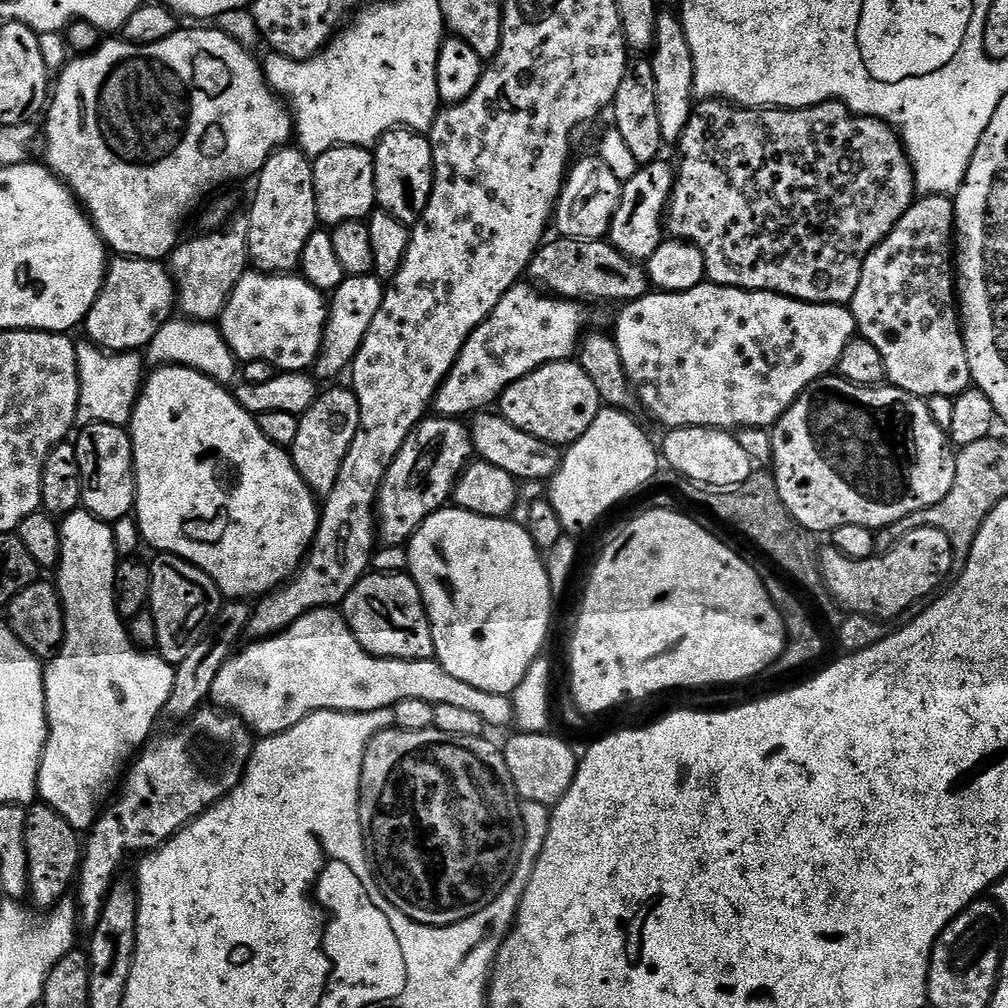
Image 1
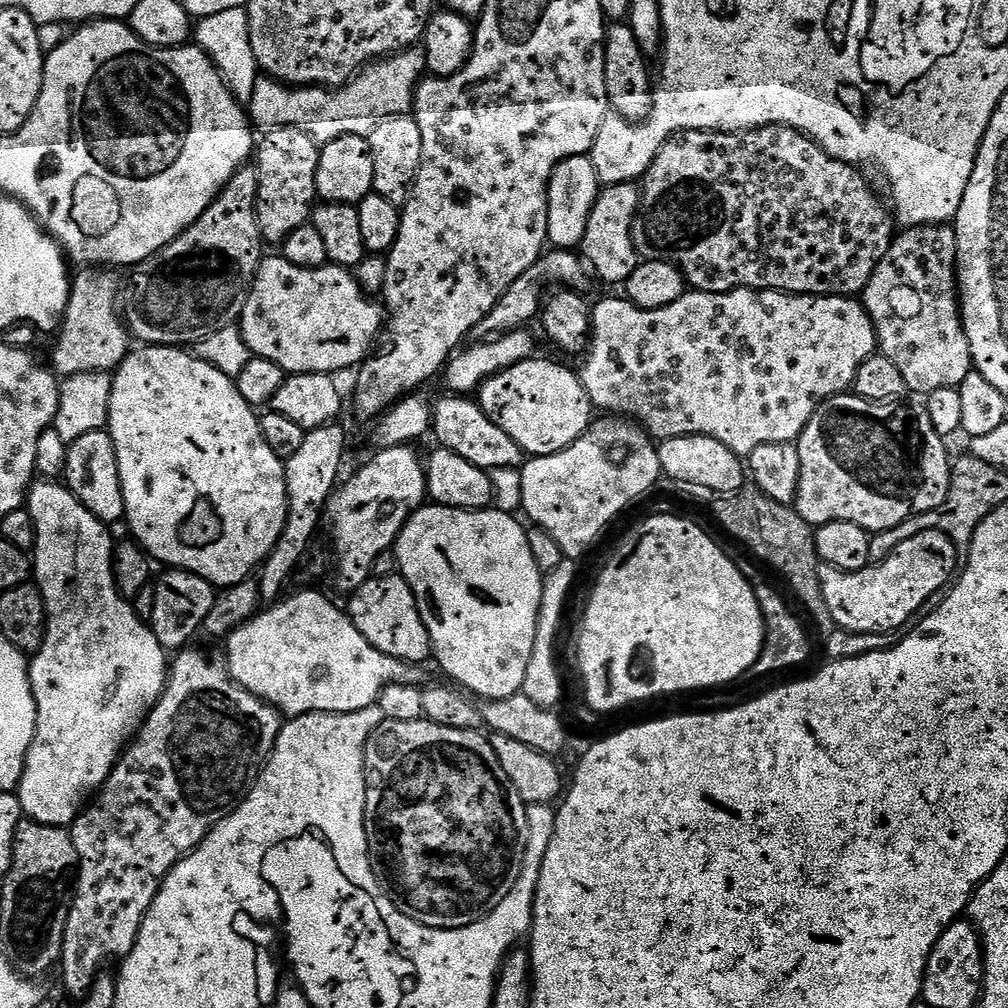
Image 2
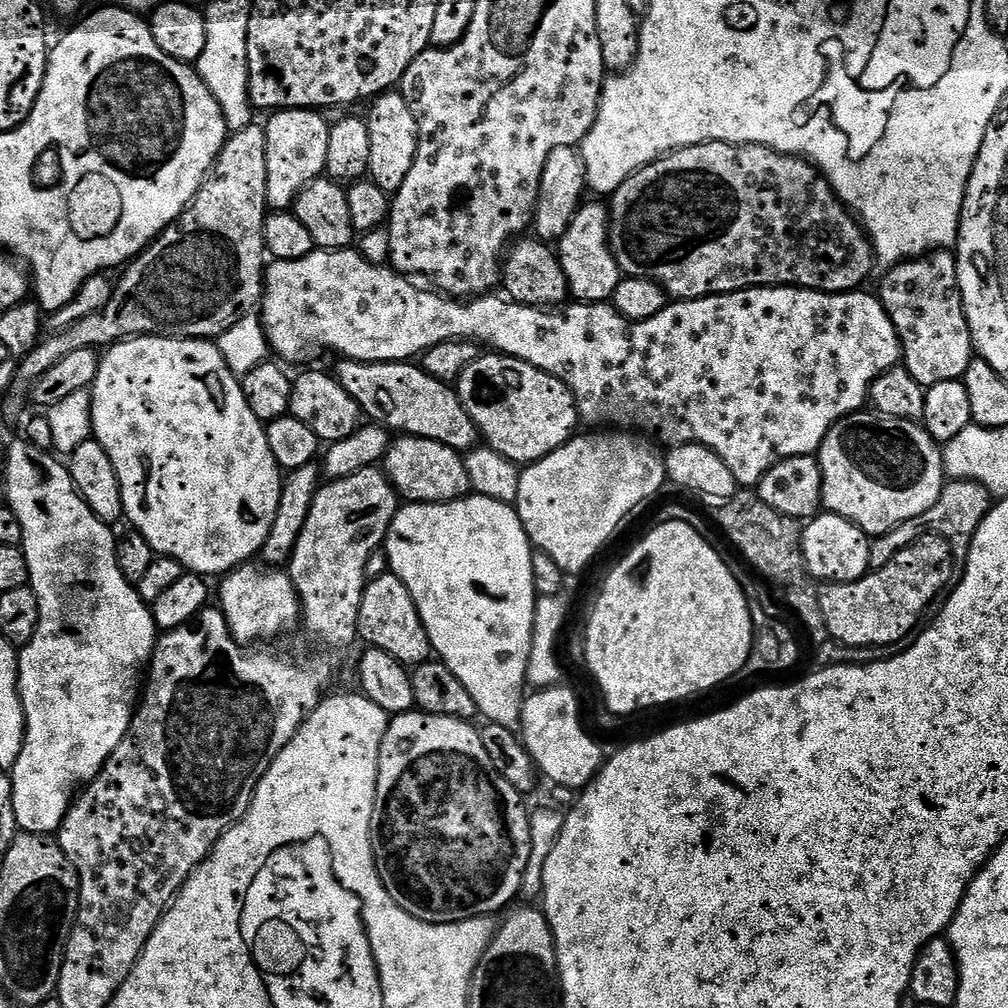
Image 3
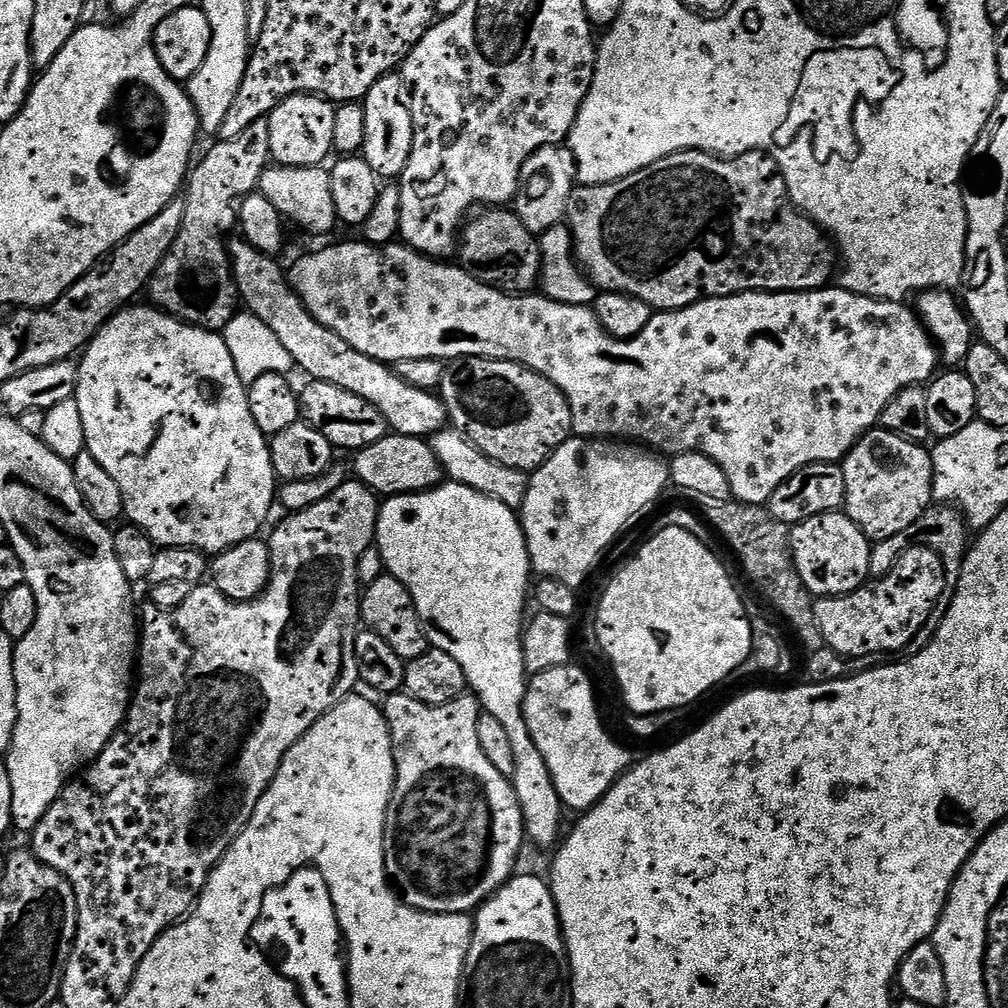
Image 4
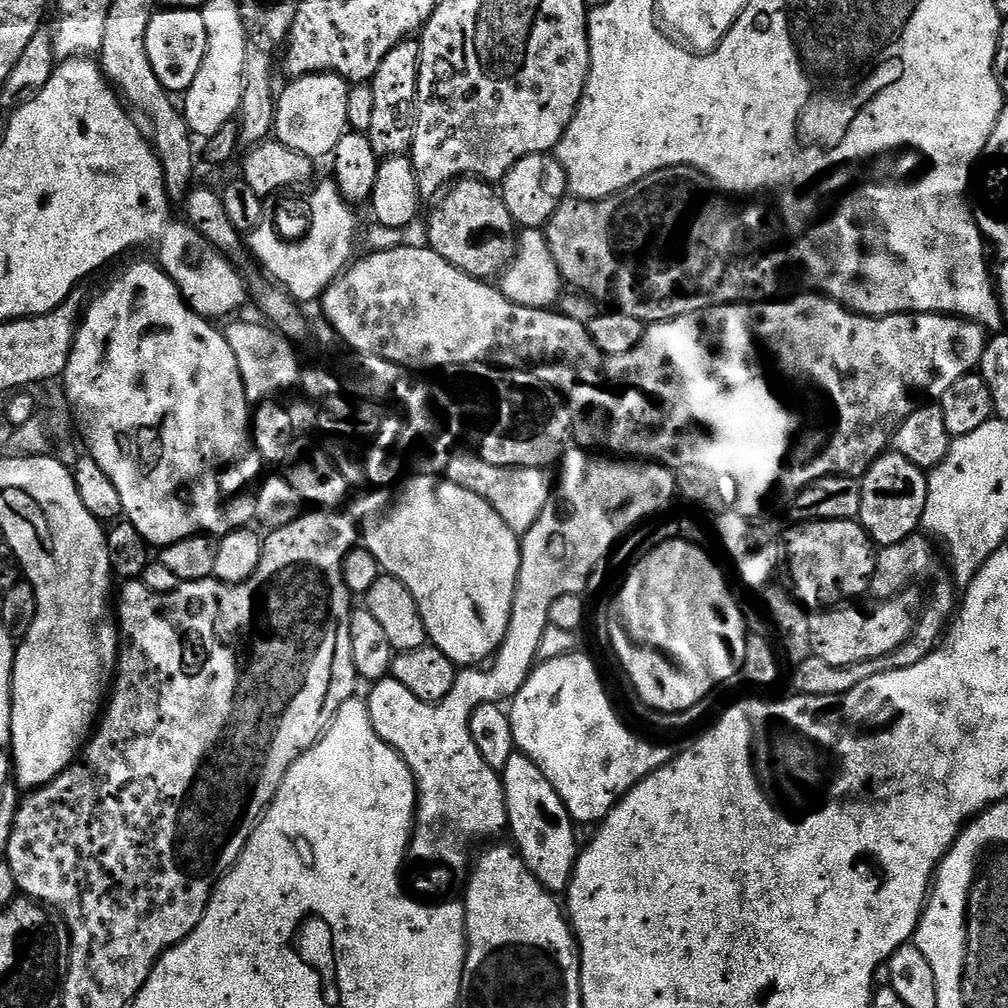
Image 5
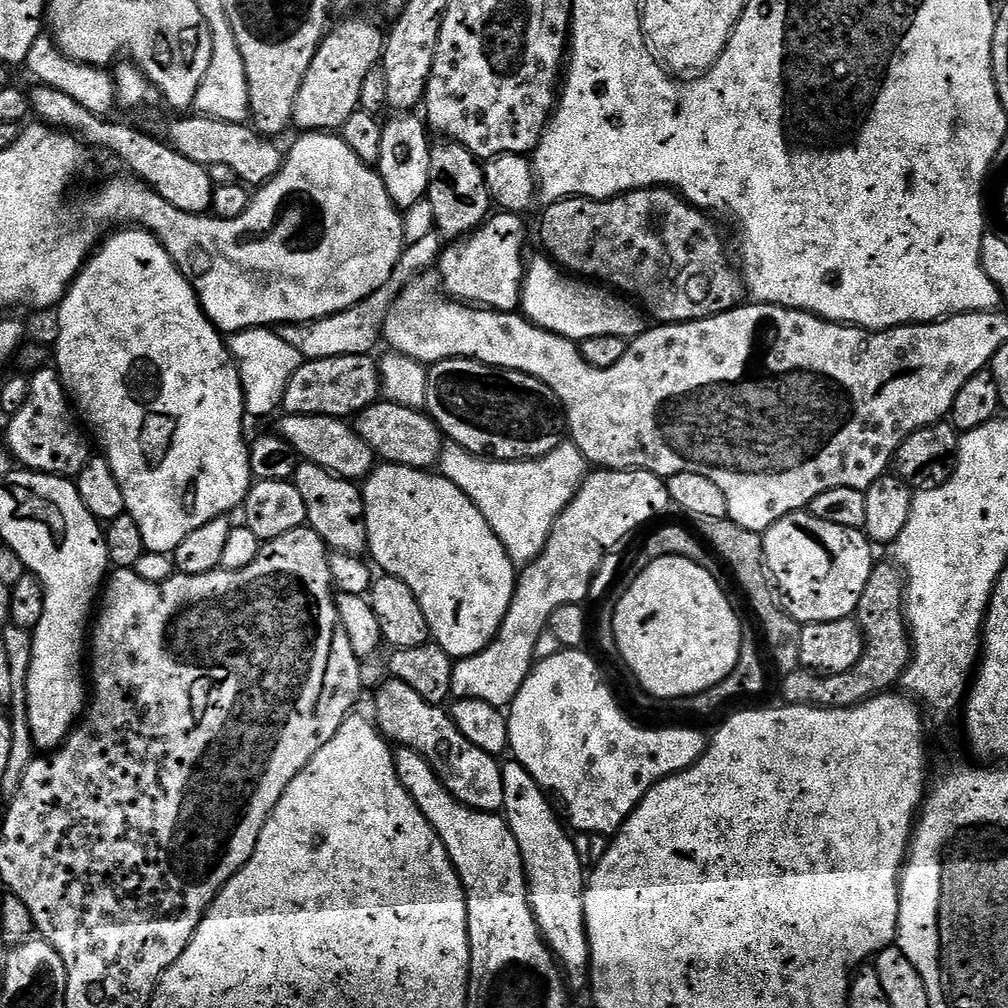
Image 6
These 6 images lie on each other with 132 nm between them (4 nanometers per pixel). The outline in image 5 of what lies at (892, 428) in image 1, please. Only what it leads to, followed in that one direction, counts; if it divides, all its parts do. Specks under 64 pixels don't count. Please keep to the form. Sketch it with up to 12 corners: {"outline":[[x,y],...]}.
{"outline":[[891,450],[860,480],[873,545],[921,527],[928,477]]}

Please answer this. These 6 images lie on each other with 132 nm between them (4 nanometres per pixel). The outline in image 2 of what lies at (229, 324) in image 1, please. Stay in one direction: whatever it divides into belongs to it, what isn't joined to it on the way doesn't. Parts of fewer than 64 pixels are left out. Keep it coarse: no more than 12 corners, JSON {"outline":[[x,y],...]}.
{"outline":[[265,255],[238,327],[285,373],[355,369],[382,308],[339,264]]}

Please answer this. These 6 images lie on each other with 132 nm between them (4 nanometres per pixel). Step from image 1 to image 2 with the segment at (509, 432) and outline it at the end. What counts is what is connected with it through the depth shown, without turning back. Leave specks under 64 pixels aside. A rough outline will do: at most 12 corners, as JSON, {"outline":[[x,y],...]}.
{"outline":[[475,399],[434,404],[439,447],[485,470],[526,454]]}

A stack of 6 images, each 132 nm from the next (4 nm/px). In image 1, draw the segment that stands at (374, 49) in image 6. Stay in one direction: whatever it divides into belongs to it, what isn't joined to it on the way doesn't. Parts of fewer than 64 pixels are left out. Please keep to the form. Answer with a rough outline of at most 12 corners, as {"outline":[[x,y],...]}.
{"outline":[[272,152],[255,177],[248,259],[288,274],[317,231],[313,161]]}

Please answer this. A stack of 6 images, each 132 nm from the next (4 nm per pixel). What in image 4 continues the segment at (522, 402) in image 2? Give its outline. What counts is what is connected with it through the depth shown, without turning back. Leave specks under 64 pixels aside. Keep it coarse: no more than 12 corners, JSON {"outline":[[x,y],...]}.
{"outline":[[480,356],[445,367],[451,427],[525,474],[573,435],[546,377]]}

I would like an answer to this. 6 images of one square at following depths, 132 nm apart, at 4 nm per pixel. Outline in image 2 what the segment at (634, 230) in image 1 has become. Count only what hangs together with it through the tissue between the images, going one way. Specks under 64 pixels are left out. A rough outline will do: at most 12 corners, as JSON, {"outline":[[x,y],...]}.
{"outline":[[609,184],[582,252],[608,284],[627,285],[638,257],[632,223],[642,192]]}

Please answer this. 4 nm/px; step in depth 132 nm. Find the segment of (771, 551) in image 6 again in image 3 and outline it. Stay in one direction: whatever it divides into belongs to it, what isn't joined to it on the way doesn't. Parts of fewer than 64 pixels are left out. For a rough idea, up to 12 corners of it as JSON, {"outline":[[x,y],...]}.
{"outline":[[833,512],[802,528],[816,582],[849,584],[872,568],[872,540]]}

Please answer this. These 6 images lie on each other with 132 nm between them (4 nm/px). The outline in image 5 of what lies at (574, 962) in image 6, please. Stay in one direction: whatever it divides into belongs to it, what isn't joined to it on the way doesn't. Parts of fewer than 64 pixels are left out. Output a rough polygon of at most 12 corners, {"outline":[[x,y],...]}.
{"outline":[[522,751],[502,773],[507,831],[544,891],[578,864],[571,814]]}

